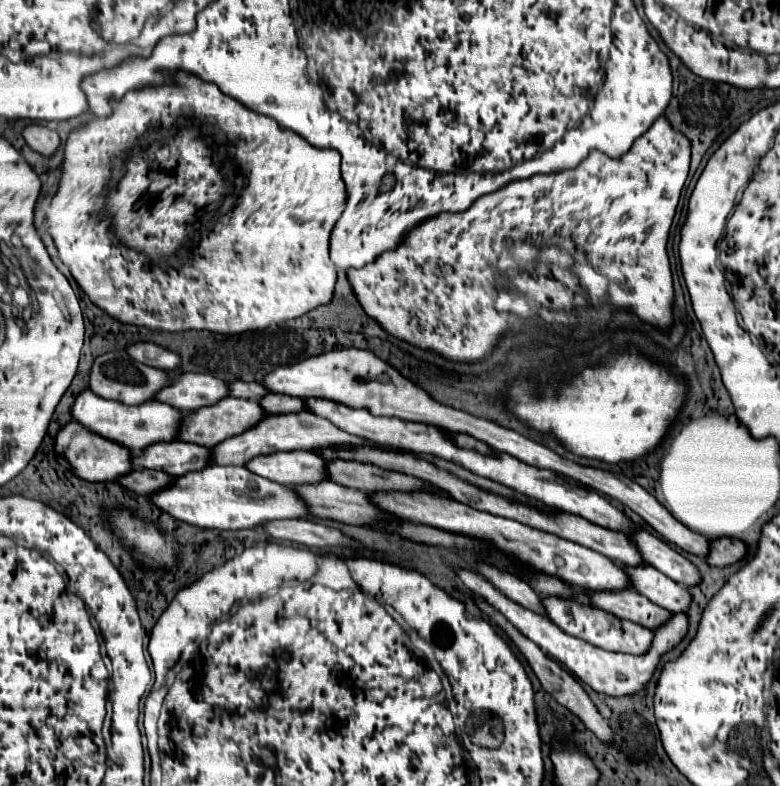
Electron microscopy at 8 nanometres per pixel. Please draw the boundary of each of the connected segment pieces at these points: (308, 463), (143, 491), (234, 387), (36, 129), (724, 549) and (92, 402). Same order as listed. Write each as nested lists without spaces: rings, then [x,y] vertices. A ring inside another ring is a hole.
[[[281,451],[253,457],[245,463],[251,473],[281,485],[303,485],[325,479],[325,461],[311,451]]]
[[[135,469],[135,471],[129,471],[121,477],[117,477],[115,483],[119,483],[123,489],[129,489],[137,495],[149,495],[149,493],[169,485],[171,479],[173,479],[171,475],[159,473],[153,469]]]
[[[235,381],[227,385],[227,393],[231,397],[239,397],[239,399],[257,399],[261,395],[265,395],[267,389],[263,389],[259,383],[245,383],[245,381]]]
[[[31,125],[31,127],[23,129],[23,137],[25,137],[27,145],[33,151],[41,153],[43,157],[53,157],[61,145],[57,131],[51,131],[51,129],[39,127],[39,125]]]
[[[731,537],[711,539],[709,553],[703,557],[711,567],[725,567],[745,557],[745,543]]]
[[[83,389],[73,405],[71,405],[71,419],[83,425],[85,429],[105,437],[113,439],[115,443],[133,449],[133,453],[145,449],[151,443],[161,443],[161,441],[175,441],[177,439],[177,421],[181,413],[165,403],[157,401],[143,401],[139,405],[125,405],[121,401],[111,401],[95,395],[91,389]]]

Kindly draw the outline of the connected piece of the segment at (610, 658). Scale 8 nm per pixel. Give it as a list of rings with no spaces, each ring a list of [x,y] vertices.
[[[455,569],[455,573],[457,573],[457,579],[461,581],[461,585],[465,585],[475,595],[483,597],[491,607],[495,607],[499,613],[503,613],[527,639],[531,639],[543,653],[547,653],[549,657],[555,657],[575,677],[579,677],[583,683],[587,683],[597,693],[605,693],[605,695],[633,695],[633,693],[641,691],[643,685],[651,679],[659,657],[667,649],[671,649],[675,643],[679,643],[681,637],[687,631],[687,615],[685,613],[673,613],[663,625],[653,629],[653,641],[651,641],[651,645],[649,645],[649,649],[645,653],[641,653],[641,655],[613,653],[613,651],[605,651],[605,649],[593,647],[591,643],[585,643],[585,641],[581,641],[577,637],[567,635],[553,621],[549,621],[545,615],[539,615],[539,613],[535,613],[531,609],[525,609],[519,603],[515,603],[509,597],[505,597],[499,589],[495,589],[487,579],[483,579],[475,571]]]

